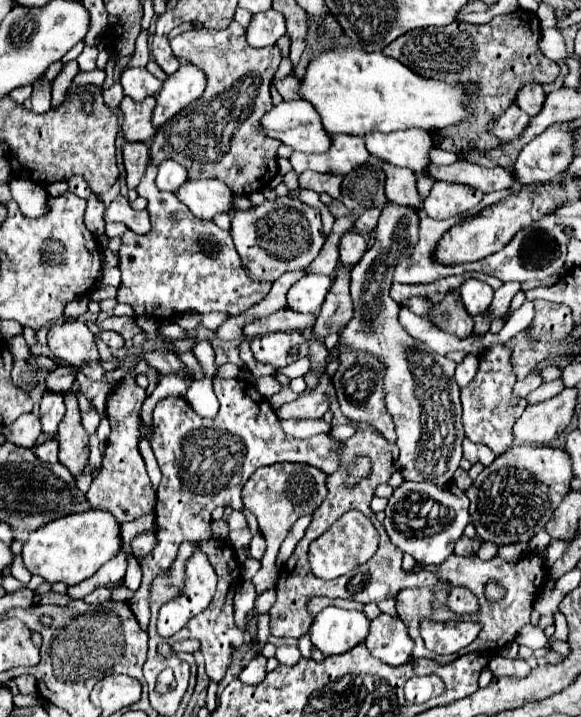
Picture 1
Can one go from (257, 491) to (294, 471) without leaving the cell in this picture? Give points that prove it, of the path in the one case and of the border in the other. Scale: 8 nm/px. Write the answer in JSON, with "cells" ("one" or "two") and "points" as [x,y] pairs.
{"cells":"one","points":[[280,496]]}

